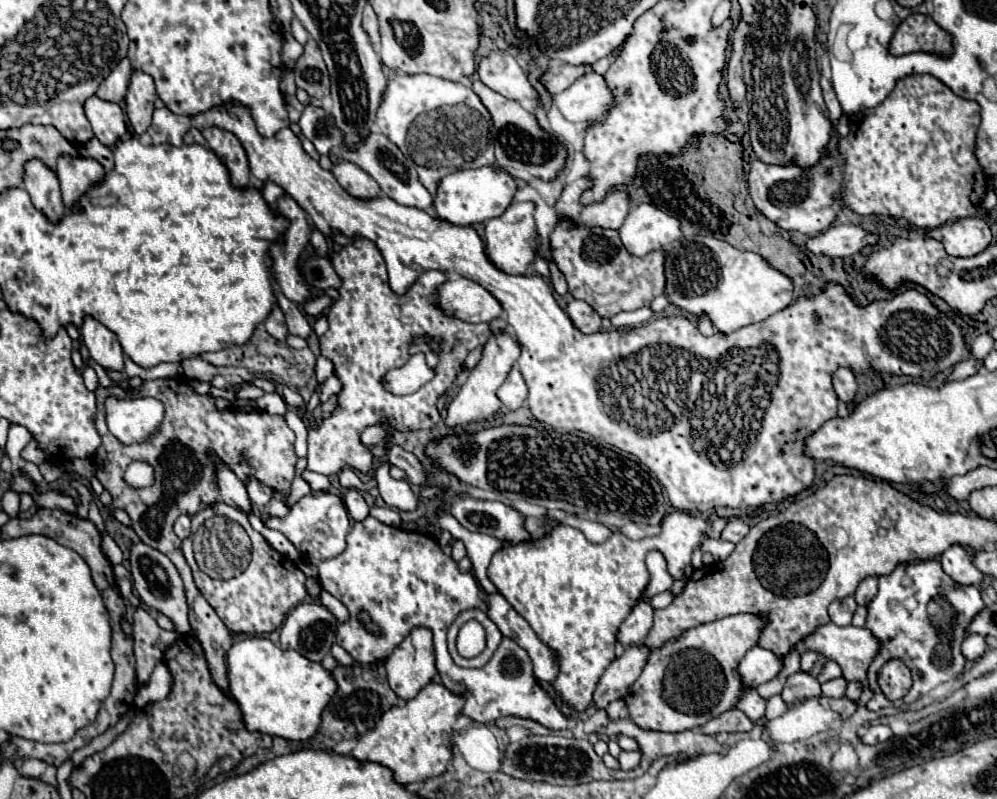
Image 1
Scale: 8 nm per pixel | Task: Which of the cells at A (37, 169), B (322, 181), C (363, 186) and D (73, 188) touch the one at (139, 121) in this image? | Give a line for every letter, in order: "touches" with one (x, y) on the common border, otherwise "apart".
A: apart
B: touches (151, 121)
C: apart
D: apart

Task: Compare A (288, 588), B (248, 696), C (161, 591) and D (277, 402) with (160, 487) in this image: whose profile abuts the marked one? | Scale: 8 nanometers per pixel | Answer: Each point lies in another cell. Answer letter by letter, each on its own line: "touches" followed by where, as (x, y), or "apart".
A: touches (205, 597)
B: touches (226, 666)
C: touches (179, 576)
D: touches (270, 412)

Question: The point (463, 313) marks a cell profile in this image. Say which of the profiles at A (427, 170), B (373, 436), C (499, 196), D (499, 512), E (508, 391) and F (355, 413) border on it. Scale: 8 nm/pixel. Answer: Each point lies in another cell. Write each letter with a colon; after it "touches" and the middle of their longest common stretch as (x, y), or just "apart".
A: apart
B: apart
C: apart
D: apart
E: apart
F: touches (453, 316)

